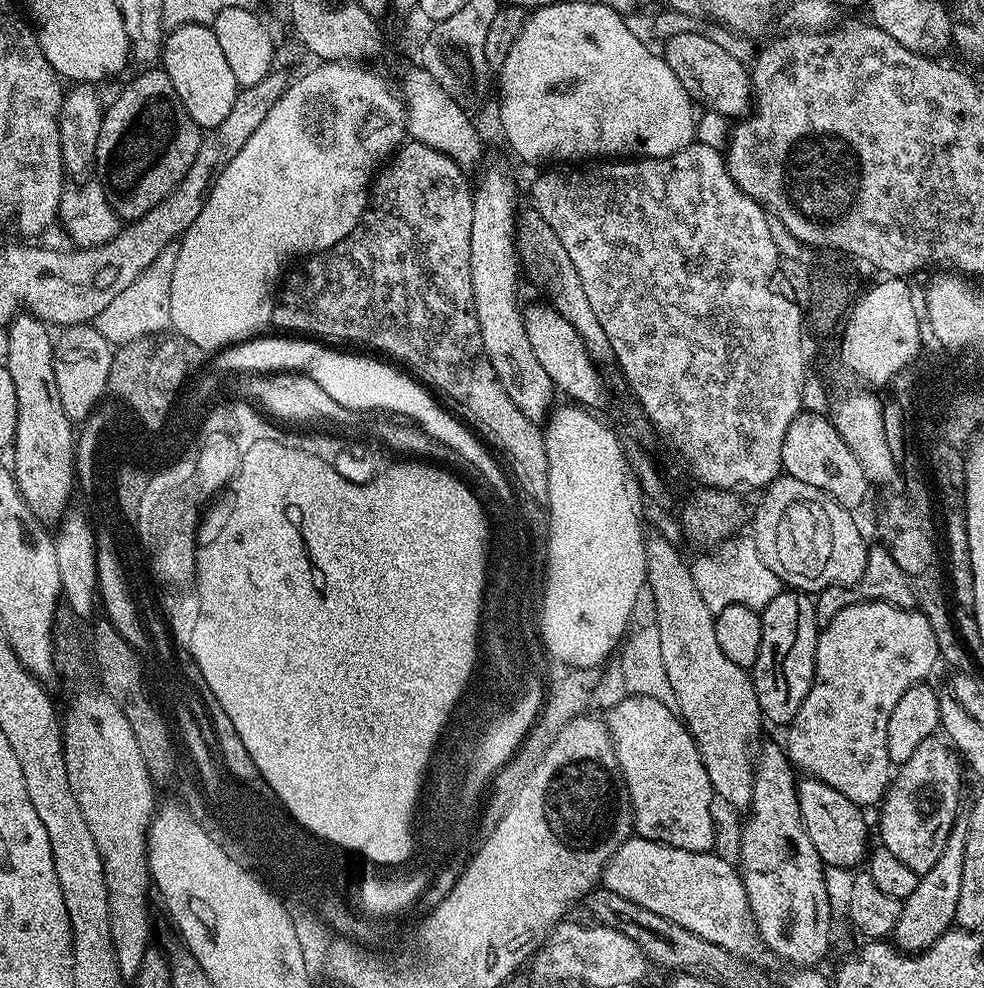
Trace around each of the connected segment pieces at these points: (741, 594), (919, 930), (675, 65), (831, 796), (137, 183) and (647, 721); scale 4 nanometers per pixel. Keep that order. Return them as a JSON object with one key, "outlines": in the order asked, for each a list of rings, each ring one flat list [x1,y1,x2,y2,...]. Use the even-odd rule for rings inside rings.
{"outlines":[[[740,534,719,547,715,554,700,554,695,561,691,561,690,567,694,582,702,594,702,602,710,606,715,614,726,610,726,606,746,606,762,610,778,598,782,585,778,574,762,562,762,554,758,554,756,537,751,534]],[[956,819,946,846,942,846,942,855,938,858,938,862,934,862,930,871,920,876,918,886,914,886,914,894,910,894,910,898,902,901,898,922,891,935,899,951,905,954,924,952,956,924,956,911,962,894,962,874,966,862,967,833,967,819]],[[693,30,665,39,664,48,662,47,665,62,677,75,683,89,690,94,693,103,707,111,722,114,729,120,745,117,754,102,749,69,745,63,736,60,724,50,711,35,698,32]],[[801,779,796,785,796,793,804,829,806,834,810,834,810,842,814,842,814,850,818,850,818,858,822,863,829,869,852,867,855,869,863,865,870,852,865,809,859,804,850,802,846,794,838,794,834,786,826,786,826,782,821,780]],[[156,66,141,72,144,72,141,76,134,77,128,85,120,88,113,104,105,107,94,161,95,171,100,171,99,183,104,186,110,206,124,222,142,218,175,190,190,166,194,166,202,135,194,118,186,114,186,106,182,106,182,98,178,98,178,90,174,90,174,82,170,82,167,74]],[[631,694,623,698,624,708,610,709,606,723,608,730,614,730,612,742,618,742,612,744,618,746,616,756,624,756,618,758,622,760,620,769,626,770,624,778,630,778,628,793,632,802,638,802,640,816,660,816,662,824,662,816,680,811,691,815,691,826,704,828,710,819,710,828,718,828,718,820,712,809,712,783,706,774,696,739,688,733,684,721,676,712,666,710,662,702,654,702,654,698],[672,736,676,736,676,744,680,747,677,752]]]}

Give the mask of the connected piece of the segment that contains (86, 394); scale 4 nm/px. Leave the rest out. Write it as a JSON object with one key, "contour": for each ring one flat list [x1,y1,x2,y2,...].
{"contour":[[91,323,73,324,65,327,55,341,54,378,58,382,58,394,62,398,62,410,66,410,69,420,83,422,103,401,111,377,114,363,113,345]]}

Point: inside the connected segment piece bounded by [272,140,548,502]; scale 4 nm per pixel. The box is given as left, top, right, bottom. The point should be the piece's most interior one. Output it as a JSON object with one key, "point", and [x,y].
{"point":[400,282]}

